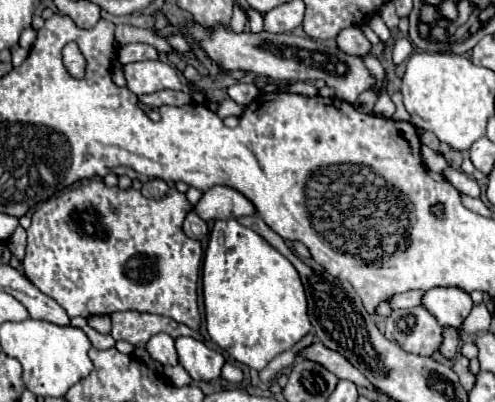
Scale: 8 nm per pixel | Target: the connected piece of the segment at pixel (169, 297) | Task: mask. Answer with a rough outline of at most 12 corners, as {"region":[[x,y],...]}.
{"region":[[79,183],[37,206],[23,271],[69,317],[197,331],[203,247],[177,189]]}

